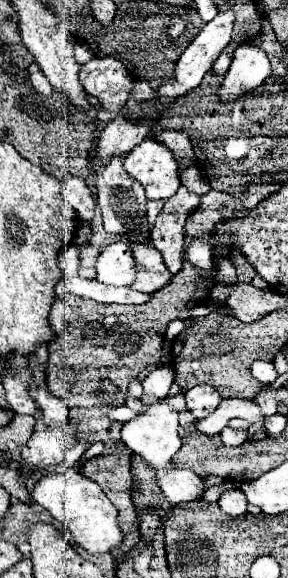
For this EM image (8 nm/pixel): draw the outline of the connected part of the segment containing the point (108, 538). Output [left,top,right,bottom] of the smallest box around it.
[32,469,124,553]

